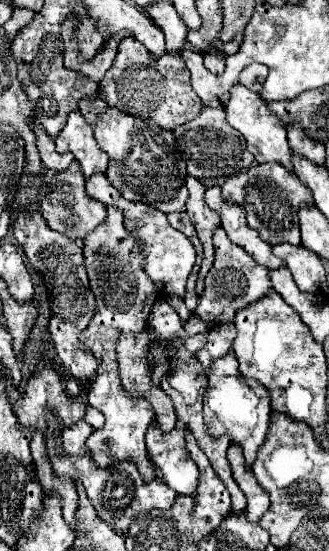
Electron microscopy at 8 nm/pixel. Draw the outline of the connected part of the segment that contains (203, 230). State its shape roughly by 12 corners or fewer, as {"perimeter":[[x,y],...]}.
{"perimeter":[[186,179],[186,213],[192,219],[204,247],[198,275],[198,294],[214,263],[212,235],[220,217],[204,201],[206,187]]}

